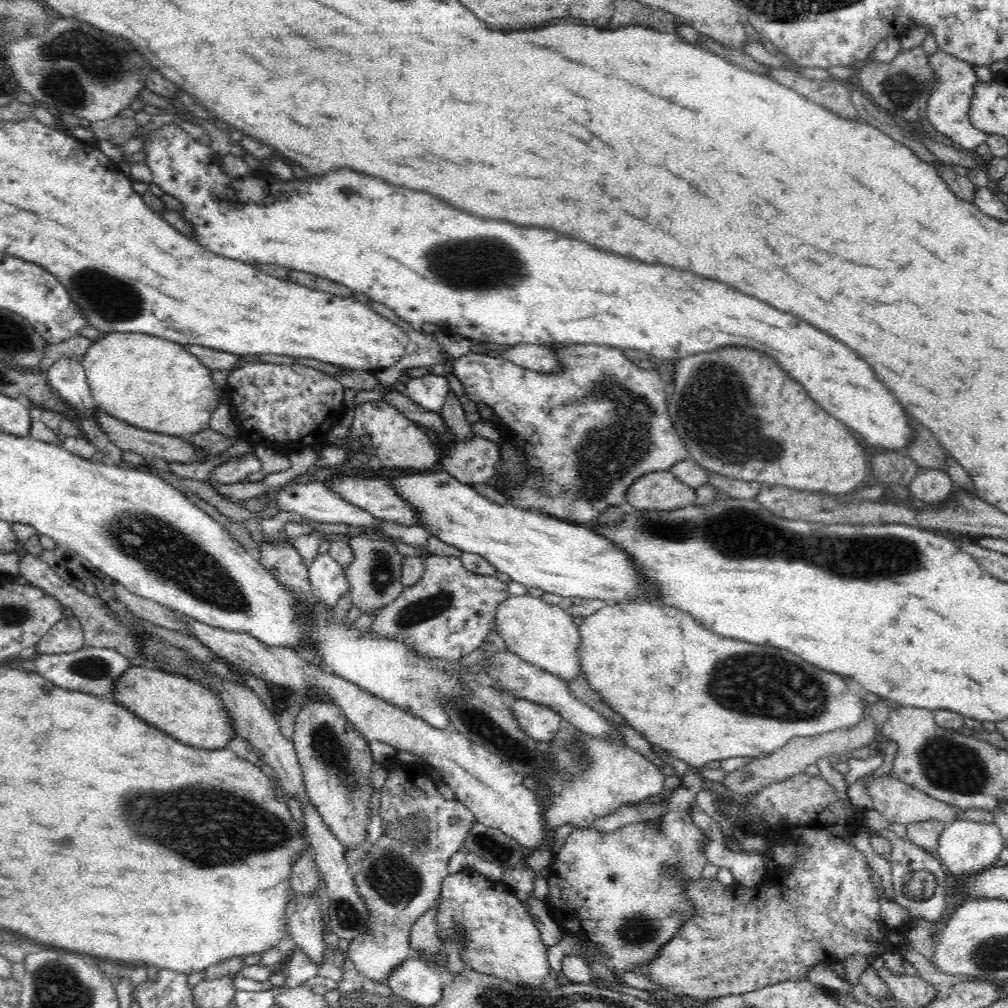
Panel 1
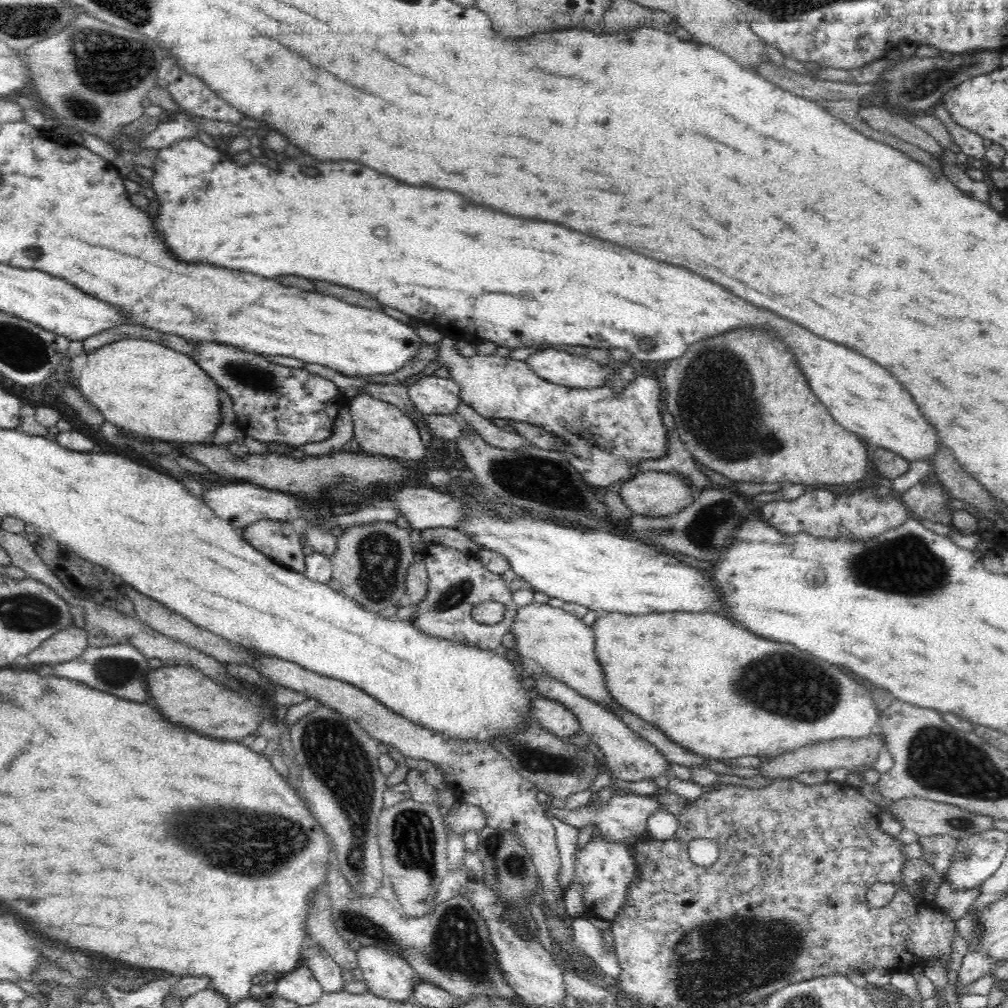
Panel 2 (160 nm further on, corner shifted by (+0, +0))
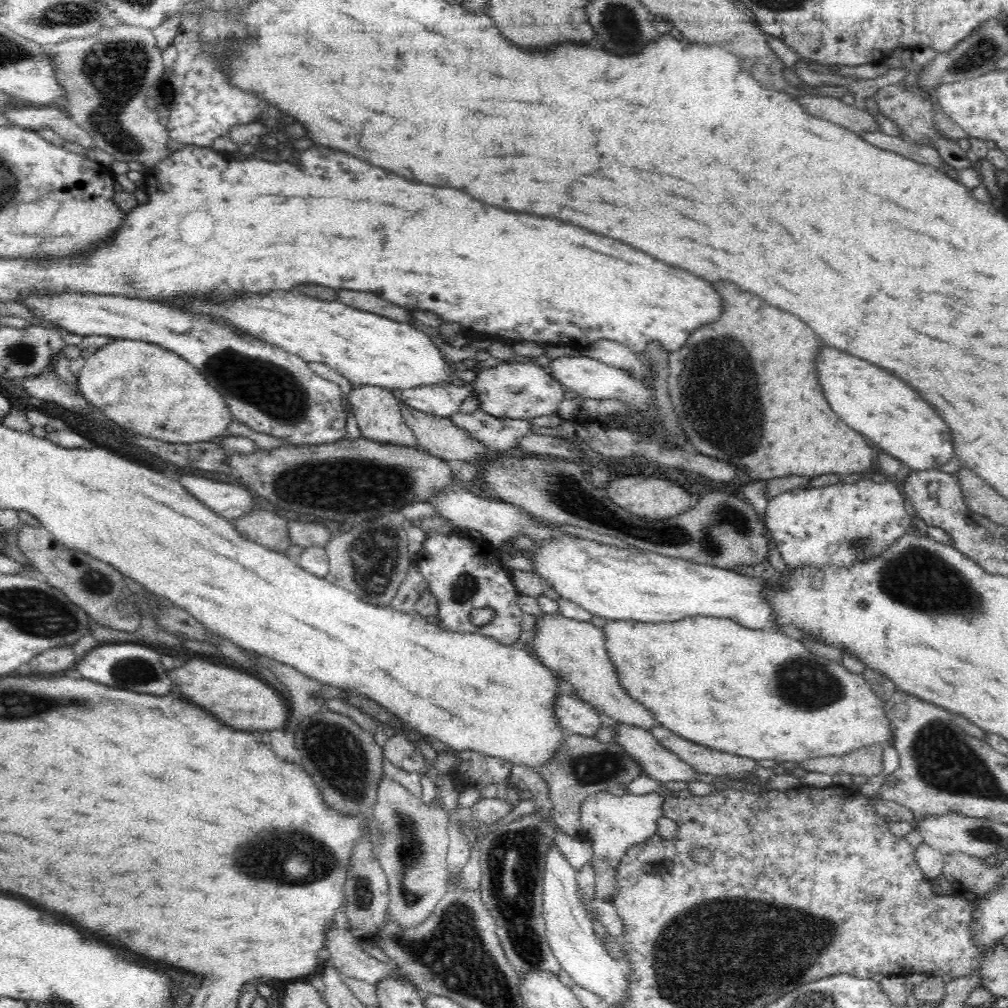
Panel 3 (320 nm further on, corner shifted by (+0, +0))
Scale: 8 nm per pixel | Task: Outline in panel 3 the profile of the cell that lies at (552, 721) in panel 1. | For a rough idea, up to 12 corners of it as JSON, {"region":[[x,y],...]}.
{"region":[[575,694],[556,698],[554,713],[570,735],[596,736],[605,719]]}

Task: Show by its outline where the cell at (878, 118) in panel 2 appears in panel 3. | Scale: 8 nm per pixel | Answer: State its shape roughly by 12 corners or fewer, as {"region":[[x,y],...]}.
{"region":[[795,97],[808,114],[861,135],[880,131],[849,99]]}

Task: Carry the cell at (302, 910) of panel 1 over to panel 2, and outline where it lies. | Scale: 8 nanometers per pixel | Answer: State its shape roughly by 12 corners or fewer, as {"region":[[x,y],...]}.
{"region":[[308,942],[303,964],[325,992],[342,992],[342,969],[319,944]]}

